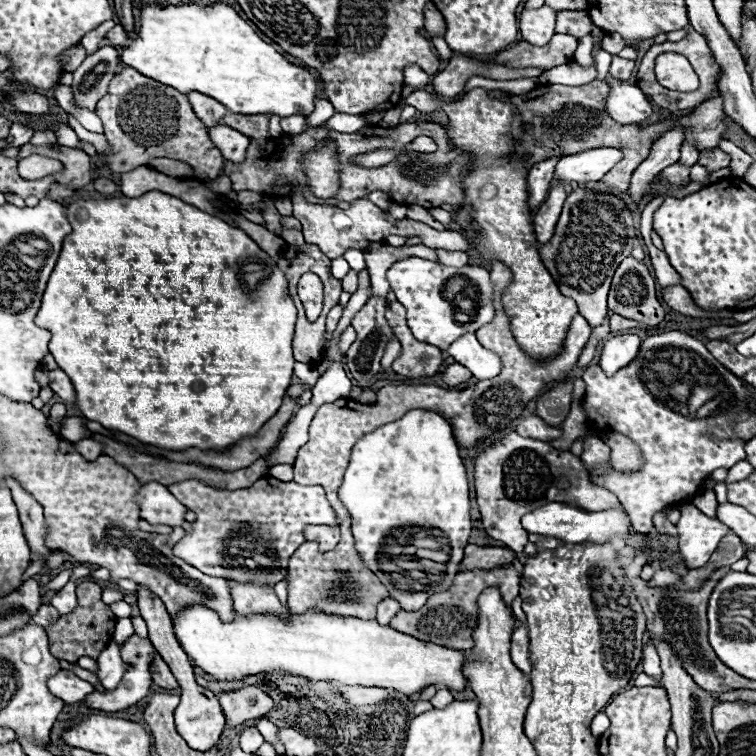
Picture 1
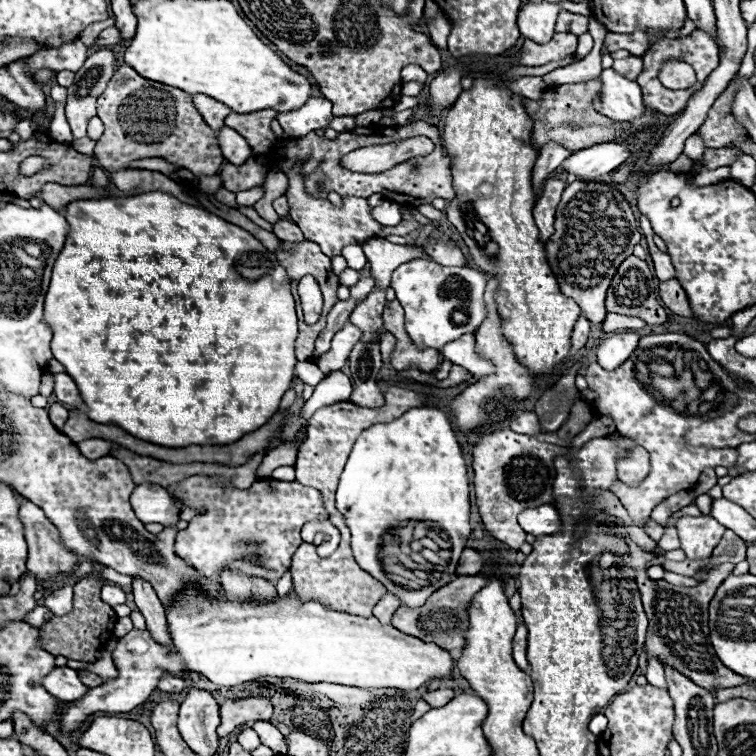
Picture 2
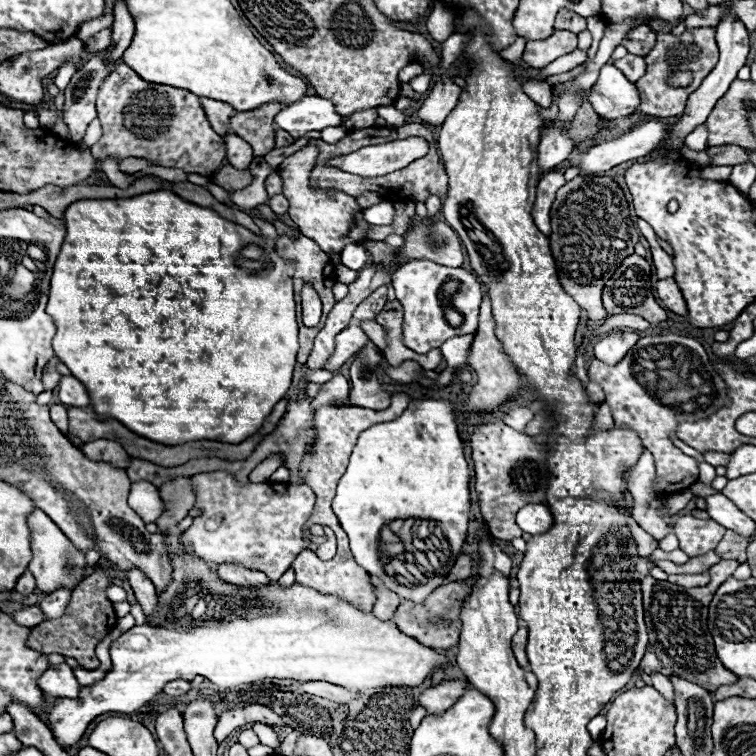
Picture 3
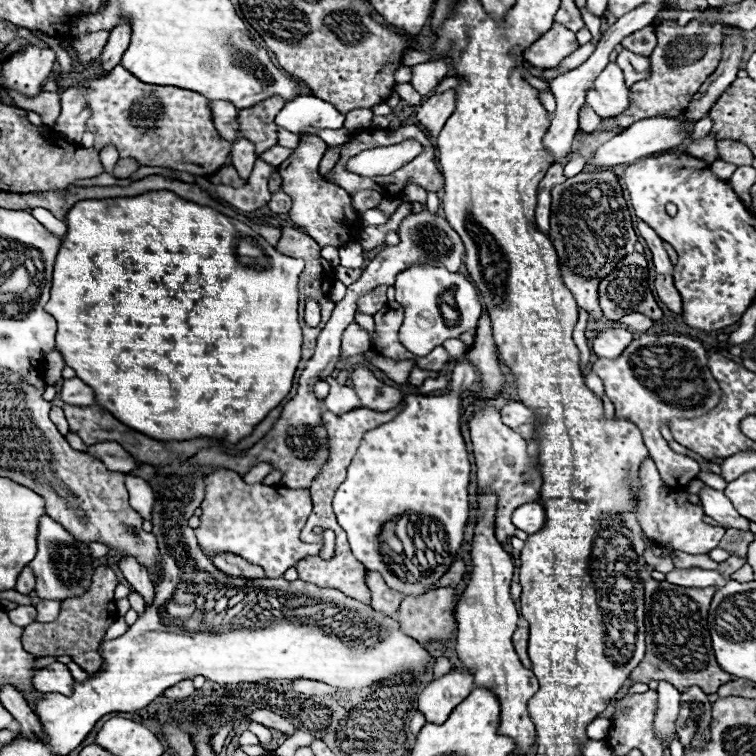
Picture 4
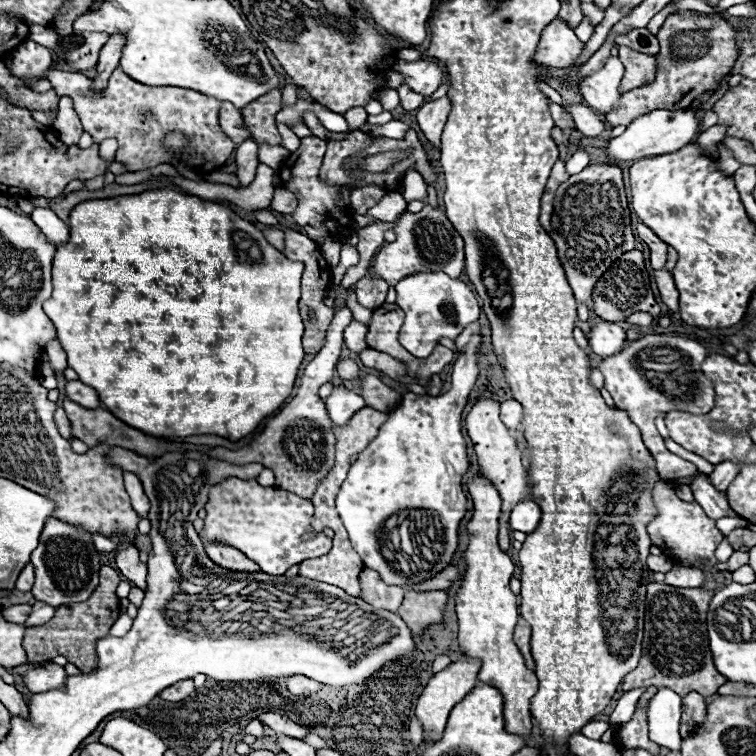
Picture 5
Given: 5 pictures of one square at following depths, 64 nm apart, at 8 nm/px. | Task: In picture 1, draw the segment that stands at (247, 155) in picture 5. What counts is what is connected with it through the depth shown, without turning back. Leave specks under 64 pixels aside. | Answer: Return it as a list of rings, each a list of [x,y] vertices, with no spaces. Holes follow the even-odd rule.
[[[216,124],[208,128],[210,140],[214,142],[214,146],[222,152],[224,160],[244,160],[246,156],[246,148],[250,144],[250,138],[240,134],[234,128],[228,128],[226,124]]]

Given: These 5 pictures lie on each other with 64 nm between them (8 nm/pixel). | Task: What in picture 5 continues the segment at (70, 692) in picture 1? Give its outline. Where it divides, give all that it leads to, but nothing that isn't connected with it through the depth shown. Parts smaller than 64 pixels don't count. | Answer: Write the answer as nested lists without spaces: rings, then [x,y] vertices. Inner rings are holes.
[[[48,662],[42,668],[24,672],[22,678],[24,678],[24,684],[30,688],[30,692],[38,694],[38,692],[48,692],[48,690],[54,690],[54,688],[62,688],[68,674],[66,674],[64,666]]]

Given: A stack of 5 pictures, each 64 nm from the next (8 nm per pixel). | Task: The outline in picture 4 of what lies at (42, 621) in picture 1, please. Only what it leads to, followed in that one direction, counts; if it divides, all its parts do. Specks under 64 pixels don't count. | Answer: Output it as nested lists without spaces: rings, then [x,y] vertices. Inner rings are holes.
[[[18,606],[14,610],[8,612],[10,620],[16,624],[16,626],[28,626],[34,622],[34,616],[36,616],[36,608],[34,606]]]

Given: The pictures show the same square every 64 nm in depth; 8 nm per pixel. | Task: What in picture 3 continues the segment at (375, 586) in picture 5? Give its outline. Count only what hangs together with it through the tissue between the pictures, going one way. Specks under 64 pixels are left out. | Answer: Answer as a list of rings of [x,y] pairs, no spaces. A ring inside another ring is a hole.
[[[372,576],[372,584],[376,586],[376,604],[374,604],[374,610],[372,614],[378,616],[380,620],[392,620],[398,604],[400,604],[400,596],[390,592],[382,580],[378,580],[376,576]]]

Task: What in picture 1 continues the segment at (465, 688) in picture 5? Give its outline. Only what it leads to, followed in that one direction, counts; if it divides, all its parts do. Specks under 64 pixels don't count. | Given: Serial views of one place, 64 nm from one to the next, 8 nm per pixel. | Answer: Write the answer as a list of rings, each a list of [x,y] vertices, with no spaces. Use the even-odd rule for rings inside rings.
[[[438,690],[436,696],[430,700],[434,708],[446,708],[450,702],[454,700],[454,696],[448,692],[448,690]]]

